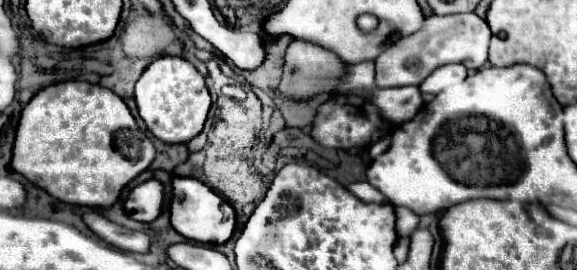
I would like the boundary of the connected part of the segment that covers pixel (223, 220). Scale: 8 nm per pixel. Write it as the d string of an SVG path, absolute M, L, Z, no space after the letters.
M172 177L172 201L170 201L170 223L186 239L198 243L220 245L226 243L234 231L234 209L218 197L208 185L194 177Z

